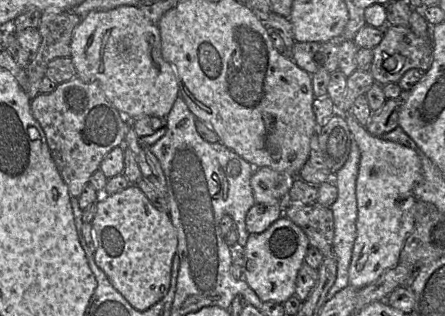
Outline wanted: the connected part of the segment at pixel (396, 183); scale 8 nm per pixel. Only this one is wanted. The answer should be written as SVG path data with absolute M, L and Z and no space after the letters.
M352 113L342 115L360 150L356 180L357 236L348 276L349 285L361 290L399 264L401 250L414 227L414 207L417 200L413 190L421 180L422 164L413 149L373 136Z

